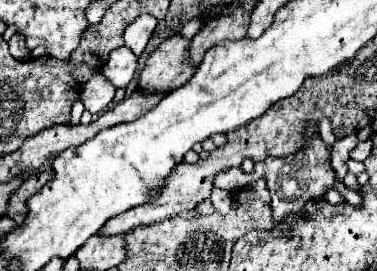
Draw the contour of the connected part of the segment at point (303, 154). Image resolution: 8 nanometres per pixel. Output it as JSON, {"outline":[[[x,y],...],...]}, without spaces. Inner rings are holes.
{"outline":[[[310,123],[304,129],[306,147],[302,147],[298,153],[286,155],[286,157],[266,157],[264,161],[258,161],[254,165],[252,173],[243,173],[239,168],[230,168],[218,173],[214,178],[214,187],[233,191],[258,181],[266,179],[266,185],[272,195],[272,213],[274,213],[274,225],[280,227],[284,233],[288,233],[288,227],[282,223],[290,213],[300,213],[304,203],[312,197],[324,197],[324,193],[334,185],[334,173],[332,165],[324,165],[324,161],[330,161],[330,151],[326,149],[320,133],[316,131],[316,123]]]}

